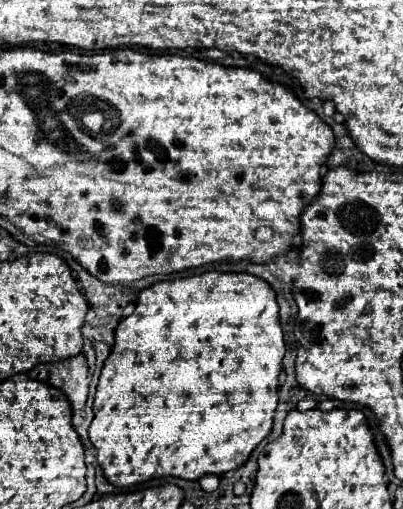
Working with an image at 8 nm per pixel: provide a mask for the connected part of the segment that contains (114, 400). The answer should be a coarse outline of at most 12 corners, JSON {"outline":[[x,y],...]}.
{"outline":[[144,288],[88,428],[114,486],[242,466],[270,434],[276,292]]}

